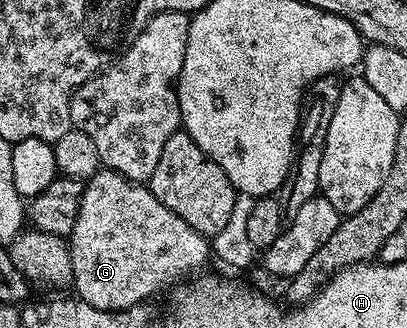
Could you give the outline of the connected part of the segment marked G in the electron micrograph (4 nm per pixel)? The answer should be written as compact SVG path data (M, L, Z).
M104 168L98 169L97 174L84 183L79 216L75 216L75 228L67 241L73 269L72 289L77 289L74 290L76 297L82 302L100 310L129 310L148 303L152 294L168 291L178 280L196 275L202 269L200 266L211 258L210 239L195 232L191 224L179 220L171 208L159 204L148 185L130 182L121 174Z

